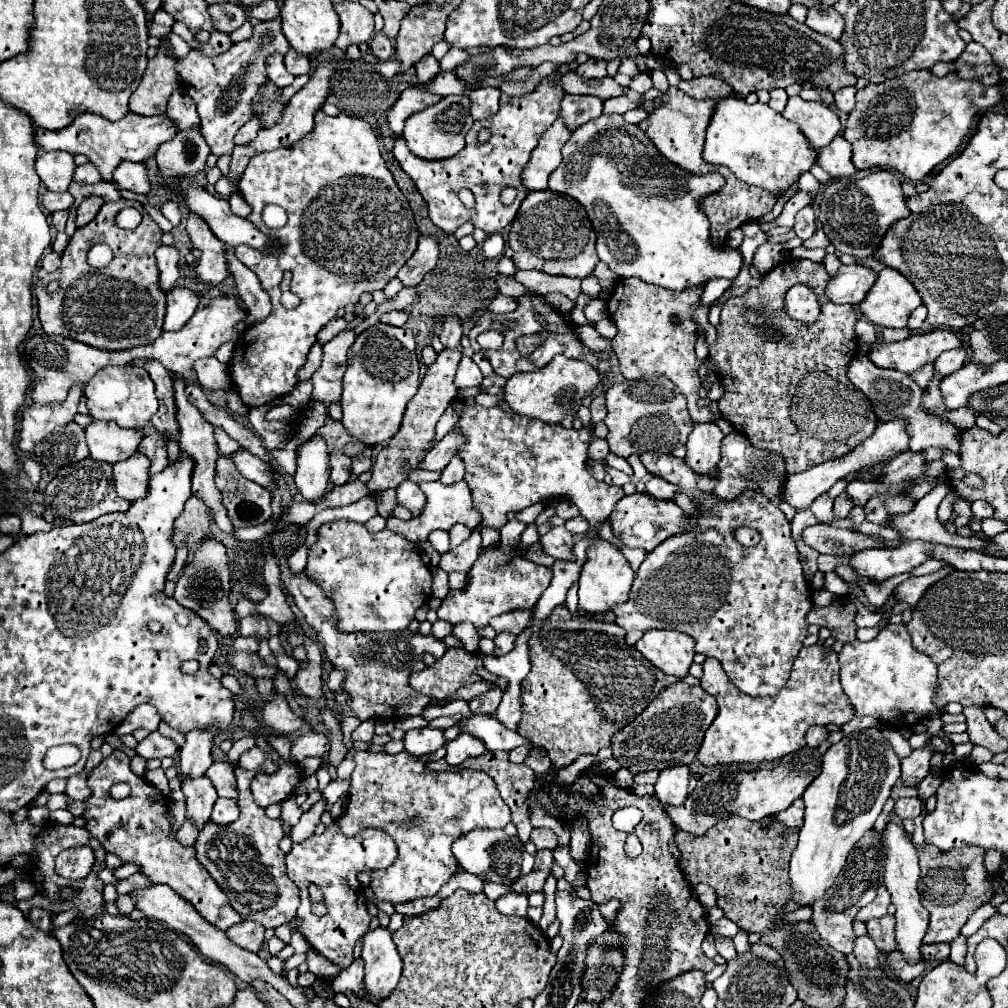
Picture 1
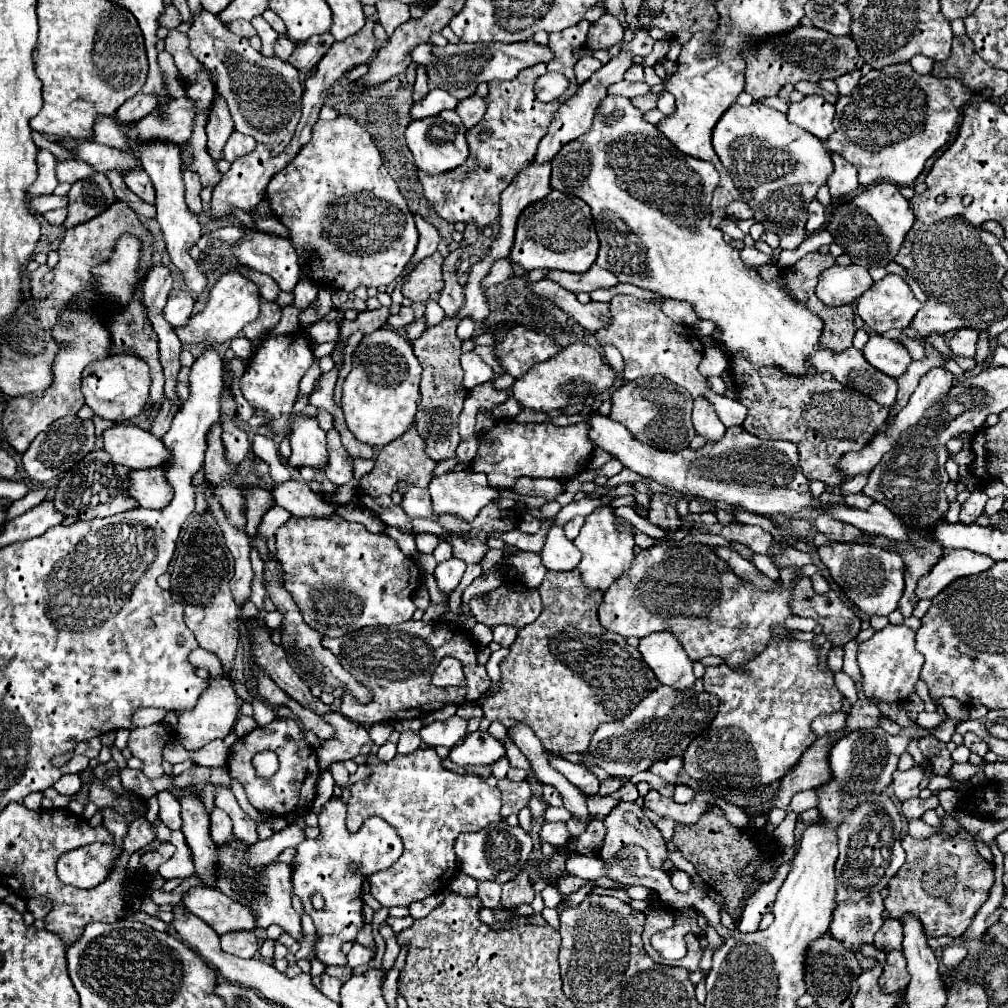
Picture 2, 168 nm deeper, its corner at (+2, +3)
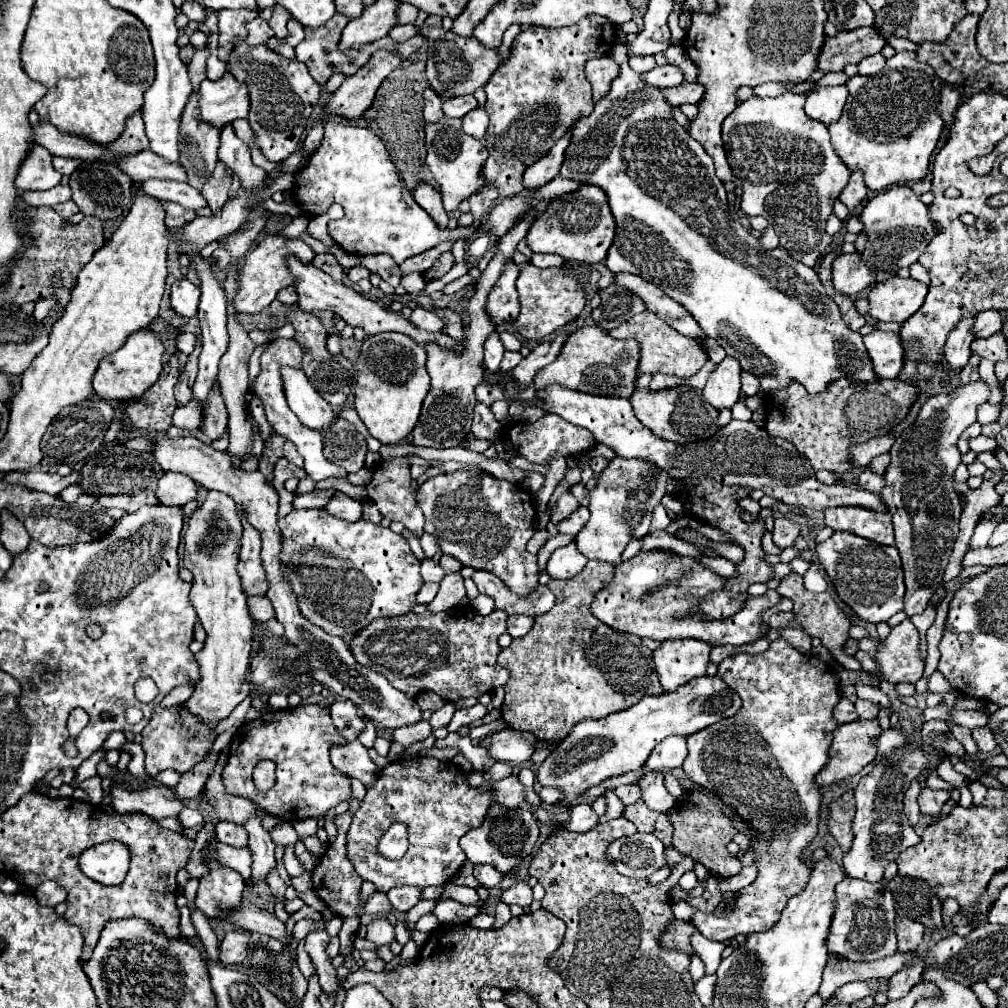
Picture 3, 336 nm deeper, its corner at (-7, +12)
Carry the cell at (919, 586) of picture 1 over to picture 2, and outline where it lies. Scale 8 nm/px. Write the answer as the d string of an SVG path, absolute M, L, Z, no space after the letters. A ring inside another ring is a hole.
M950 550L938 560L938 564L928 574L924 574L918 580L916 596L920 600L934 598L952 580L970 576L970 574L980 574L982 570L988 570L992 564L994 560L982 554L974 554L970 550Z

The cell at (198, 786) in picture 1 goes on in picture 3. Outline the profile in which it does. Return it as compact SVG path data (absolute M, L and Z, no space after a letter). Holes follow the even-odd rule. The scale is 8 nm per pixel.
M211 851L211 857L213 857L213 861L209 865L209 875L199 881L199 889L197 889L197 897L195 897L195 907L201 913L205 913L209 919L221 919L225 911L237 909L241 905L241 895L243 895L243 889L245 889L245 881L233 869L223 869L215 861L215 853L213 851Z

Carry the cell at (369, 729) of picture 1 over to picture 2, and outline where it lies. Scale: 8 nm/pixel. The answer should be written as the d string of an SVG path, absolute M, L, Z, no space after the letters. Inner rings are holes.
M330 712L330 714L322 714L320 718L328 722L336 732L336 736L324 742L322 748L316 748L320 771L325 771L325 768L336 760L352 760L364 744L372 744L368 730L356 722L350 722L342 714Z

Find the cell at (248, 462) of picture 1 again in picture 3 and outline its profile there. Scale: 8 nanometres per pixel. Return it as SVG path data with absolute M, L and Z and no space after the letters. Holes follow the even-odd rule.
M335 493L335 497L331 497L331 501L325 509L331 515L337 515L337 517L351 521L351 523L361 519L361 501L355 501L351 497L347 497L345 493Z

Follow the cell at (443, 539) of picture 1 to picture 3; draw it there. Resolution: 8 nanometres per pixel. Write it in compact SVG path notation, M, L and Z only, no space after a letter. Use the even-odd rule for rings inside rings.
M423 533L423 537L421 537L421 547L423 547L423 551L425 551L425 559L431 559L431 557L439 551L437 539L431 537L431 535L427 535L427 533Z

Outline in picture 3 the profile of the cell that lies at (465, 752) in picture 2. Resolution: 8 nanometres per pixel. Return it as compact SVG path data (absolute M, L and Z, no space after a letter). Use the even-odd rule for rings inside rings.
M503 729L491 735L491 757L495 761L505 763L525 763L535 753L537 737L527 731L515 731L515 729Z

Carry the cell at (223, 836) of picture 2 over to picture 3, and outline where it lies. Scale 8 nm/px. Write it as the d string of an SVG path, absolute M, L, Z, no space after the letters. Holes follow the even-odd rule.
M229 821L217 823L217 839L231 847L247 847L247 831Z

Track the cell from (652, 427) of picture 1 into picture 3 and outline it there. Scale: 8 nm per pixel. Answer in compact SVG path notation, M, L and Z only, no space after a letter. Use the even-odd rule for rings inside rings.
M675 387L675 389L657 391L657 393L635 391L629 401L633 405L637 419L643 423L643 427L647 427L651 433L655 433L657 437L661 437L665 441L683 445L683 443L691 443L691 441L709 439L711 435L715 435L719 431L719 425L717 425L719 411L713 405L707 405L707 401L703 401L703 395L695 389Z

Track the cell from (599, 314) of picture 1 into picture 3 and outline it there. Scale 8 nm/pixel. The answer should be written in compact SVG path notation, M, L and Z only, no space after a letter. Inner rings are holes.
M609 285L607 289L601 289L599 297L601 297L601 305L593 311L591 317L605 331L619 327L621 323L629 321L631 317L647 309L641 297L637 297L635 293L631 293L621 285Z

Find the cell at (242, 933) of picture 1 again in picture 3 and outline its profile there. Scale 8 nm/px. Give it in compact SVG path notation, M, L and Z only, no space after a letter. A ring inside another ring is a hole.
M231 931L219 945L219 961L223 965L237 965L249 957L249 935Z

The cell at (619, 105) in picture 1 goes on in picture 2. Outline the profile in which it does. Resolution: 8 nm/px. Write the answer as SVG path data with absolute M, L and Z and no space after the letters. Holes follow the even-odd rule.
M648 92L648 94L644 94L644 96L632 98L630 102L632 102L632 104L634 104L638 110L646 112L646 110L652 110L652 108L656 108L656 100L658 100L658 94L652 94L652 92Z

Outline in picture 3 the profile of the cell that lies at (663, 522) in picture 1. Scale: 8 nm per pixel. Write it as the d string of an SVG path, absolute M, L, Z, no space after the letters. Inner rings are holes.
M777 517L775 519L775 529L773 529L773 541L777 547L785 549L795 543L795 539L801 535L801 525L797 521Z

